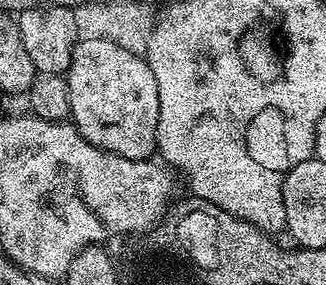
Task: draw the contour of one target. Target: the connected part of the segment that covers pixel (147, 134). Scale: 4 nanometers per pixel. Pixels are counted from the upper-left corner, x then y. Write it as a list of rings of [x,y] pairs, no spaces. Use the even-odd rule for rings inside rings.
[[[97,40],[75,53],[75,67],[66,74],[70,119],[90,143],[115,155],[149,160],[156,155],[159,95],[151,72],[114,44]]]

